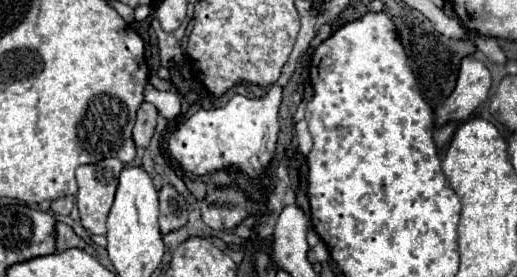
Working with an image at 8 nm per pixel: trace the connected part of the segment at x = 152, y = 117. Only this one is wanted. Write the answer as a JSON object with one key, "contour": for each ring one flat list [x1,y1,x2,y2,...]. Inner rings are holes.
{"contour":[[143,102,137,108,137,120,133,126,133,142,135,146,147,148,151,142,151,136,155,132,155,122,157,122,157,108,149,102]]}

